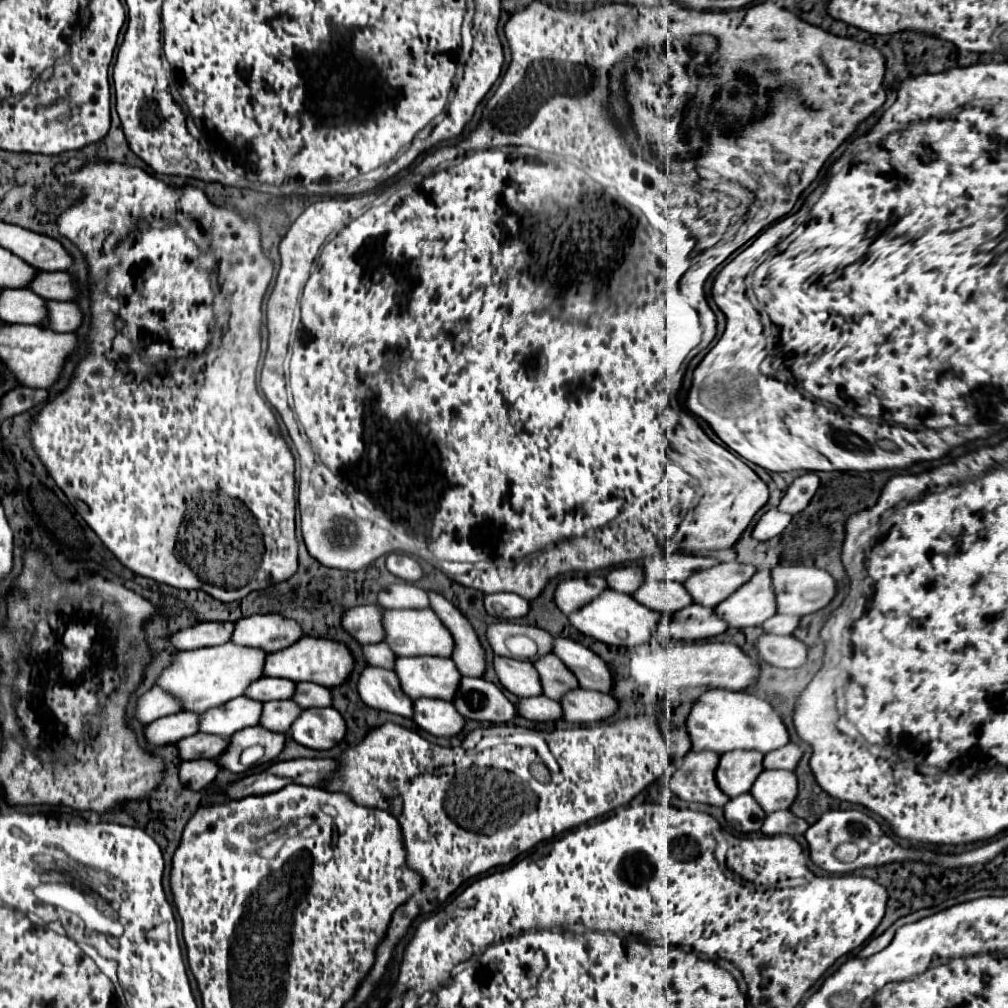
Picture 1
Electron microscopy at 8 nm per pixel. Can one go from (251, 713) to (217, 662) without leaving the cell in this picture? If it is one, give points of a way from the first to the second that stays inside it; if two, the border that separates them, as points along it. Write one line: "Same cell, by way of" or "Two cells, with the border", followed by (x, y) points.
Two cells, with the border (200, 714), (205, 714), (205, 711), (213, 710), (215, 707), (220, 707), (231, 701), (231, 699), (242, 697), (245, 694)

